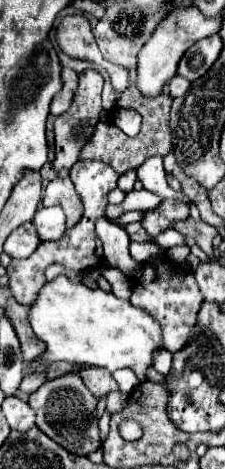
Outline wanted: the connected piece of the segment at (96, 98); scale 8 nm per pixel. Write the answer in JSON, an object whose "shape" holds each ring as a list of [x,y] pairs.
{"shape":[[[88,69],[88,71],[80,73],[80,85],[76,89],[72,107],[66,113],[58,115],[54,121],[54,133],[56,133],[56,157],[52,161],[54,171],[72,169],[72,165],[80,159],[80,151],[90,141],[94,127],[96,127],[100,113],[102,113],[100,93],[102,93],[102,75],[96,69]]]}

